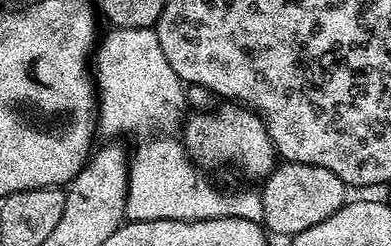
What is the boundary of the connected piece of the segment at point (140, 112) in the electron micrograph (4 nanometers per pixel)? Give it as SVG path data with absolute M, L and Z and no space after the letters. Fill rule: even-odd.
M118 27L110 30L110 35L100 40L99 46L95 51L95 87L99 92L99 131L105 137L121 137L117 135L134 135L137 138L137 148L131 151L129 161L129 196L125 202L126 220L138 223L139 221L155 221L156 219L174 219L175 221L183 221L184 219L252 219L261 221L264 217L264 203L260 194L253 191L220 191L211 180L208 179L206 172L191 158L184 142L181 138L183 135L183 123L181 115L181 107L186 106L186 84L181 82L180 77L175 73L175 69L171 69L171 65L167 61L167 57L163 53L163 49L159 45L159 37L156 30L148 27L136 27L135 29L127 29L126 27Z

